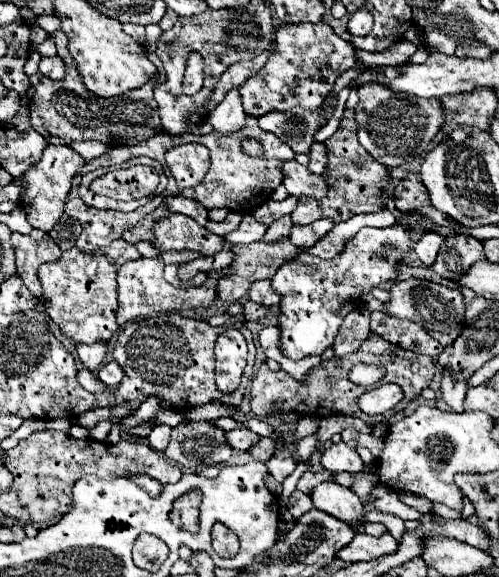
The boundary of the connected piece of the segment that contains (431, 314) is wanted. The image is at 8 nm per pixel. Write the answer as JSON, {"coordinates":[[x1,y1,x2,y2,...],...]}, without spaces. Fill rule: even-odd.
{"coordinates":[[412,276,410,280,396,280,388,292,390,292,390,300,384,302,384,312,388,316,422,324,426,328,426,332,434,340,438,340,442,346,448,346,460,334,460,330,462,330,460,322,464,318,464,302,462,302,462,294,458,290,446,288,442,284,434,284,426,278]]}

